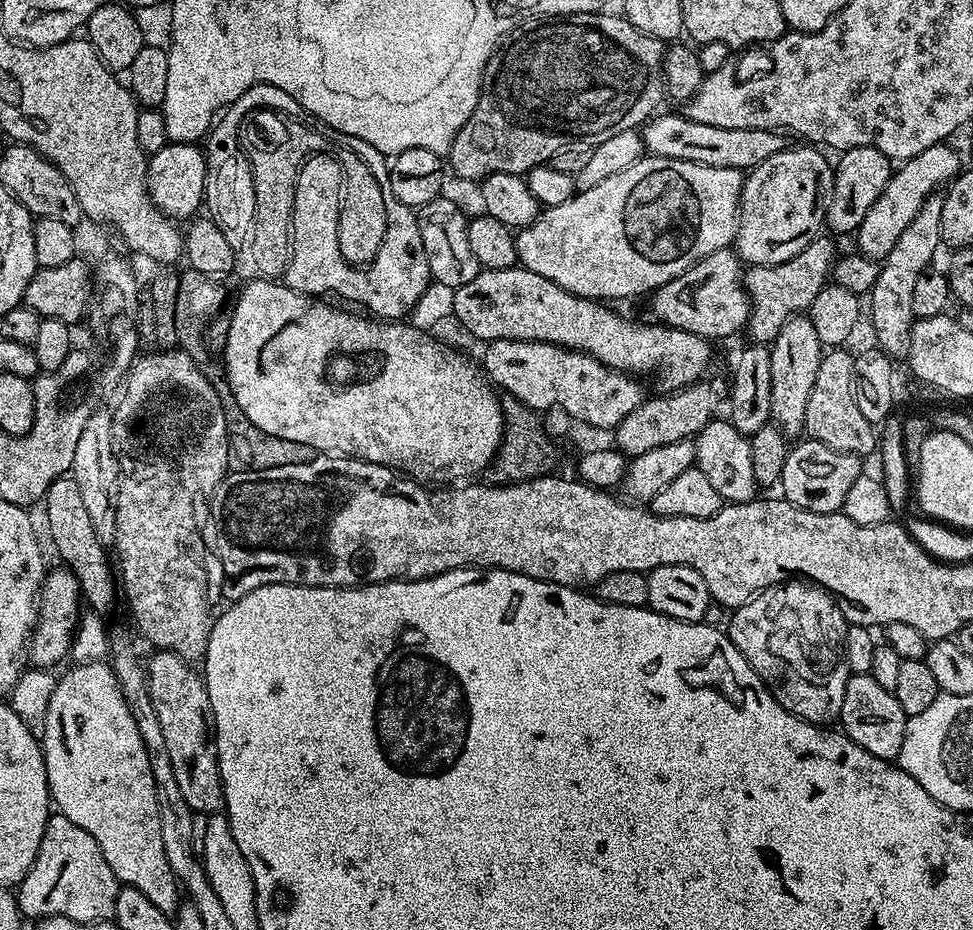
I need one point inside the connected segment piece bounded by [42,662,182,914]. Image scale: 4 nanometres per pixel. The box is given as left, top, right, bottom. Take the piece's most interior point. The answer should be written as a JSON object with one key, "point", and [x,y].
{"point":[98,772]}

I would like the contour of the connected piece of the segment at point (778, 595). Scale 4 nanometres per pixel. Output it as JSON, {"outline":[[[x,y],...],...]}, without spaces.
{"outline":[[[789,582],[755,593],[747,604],[735,609],[726,627],[726,635],[744,655],[746,662],[767,686],[772,697],[787,712],[808,720],[811,724],[828,726],[839,721],[842,694],[846,694],[846,682],[850,675],[844,657],[844,639],[848,626],[849,623],[845,620],[842,610],[838,610],[832,597],[823,588],[803,582]]]}

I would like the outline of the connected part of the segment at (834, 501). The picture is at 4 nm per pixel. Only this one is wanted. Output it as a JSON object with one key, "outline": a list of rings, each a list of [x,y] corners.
{"outline":[[[811,438],[796,443],[789,447],[788,457],[782,466],[778,488],[784,491],[781,492],[783,499],[790,501],[795,508],[805,508],[808,512],[841,511],[854,478],[862,475],[861,457],[835,452],[830,450],[830,446]]]}

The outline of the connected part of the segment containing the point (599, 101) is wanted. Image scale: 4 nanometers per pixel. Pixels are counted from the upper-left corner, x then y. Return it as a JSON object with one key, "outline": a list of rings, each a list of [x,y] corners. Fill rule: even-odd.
{"outline":[[[607,11],[599,12],[575,12],[569,16],[546,16],[527,22],[522,22],[519,26],[508,33],[496,45],[492,51],[492,56],[486,62],[484,77],[480,83],[480,97],[478,102],[472,107],[470,118],[462,126],[462,130],[456,132],[452,148],[448,151],[446,160],[451,171],[463,179],[475,182],[486,179],[490,174],[514,174],[524,176],[532,168],[547,165],[562,146],[570,146],[570,142],[590,142],[593,146],[600,146],[607,140],[612,140],[615,136],[620,136],[623,132],[628,132],[631,128],[639,129],[657,111],[660,99],[665,99],[666,89],[664,86],[664,57],[666,55],[665,41],[647,36],[644,32],[639,32],[632,23],[624,19],[623,15],[607,16]]]}

